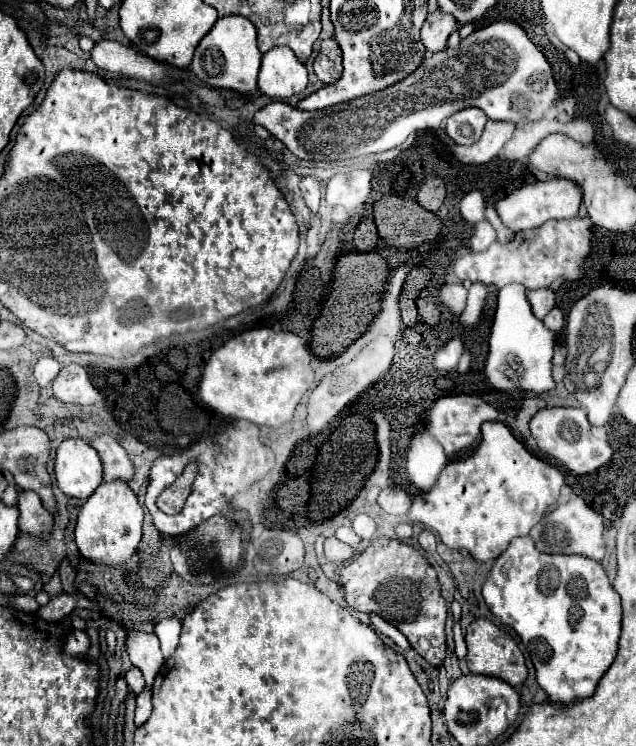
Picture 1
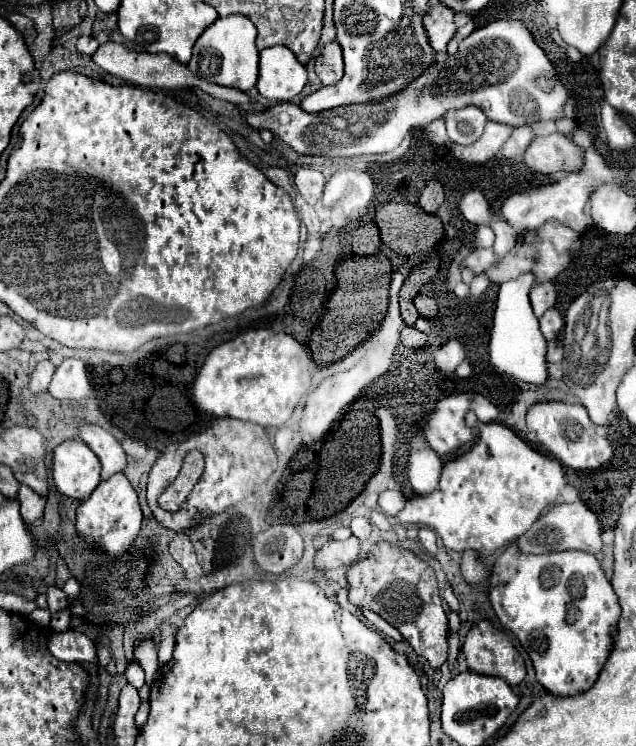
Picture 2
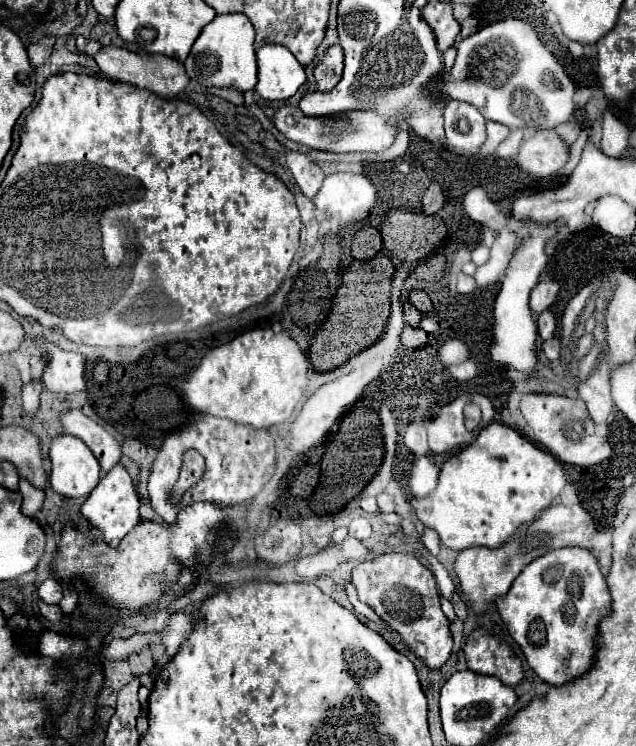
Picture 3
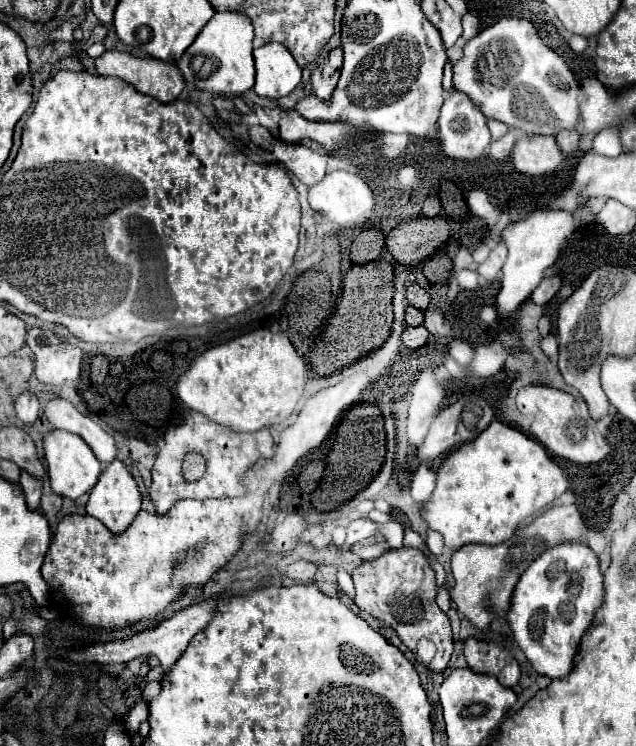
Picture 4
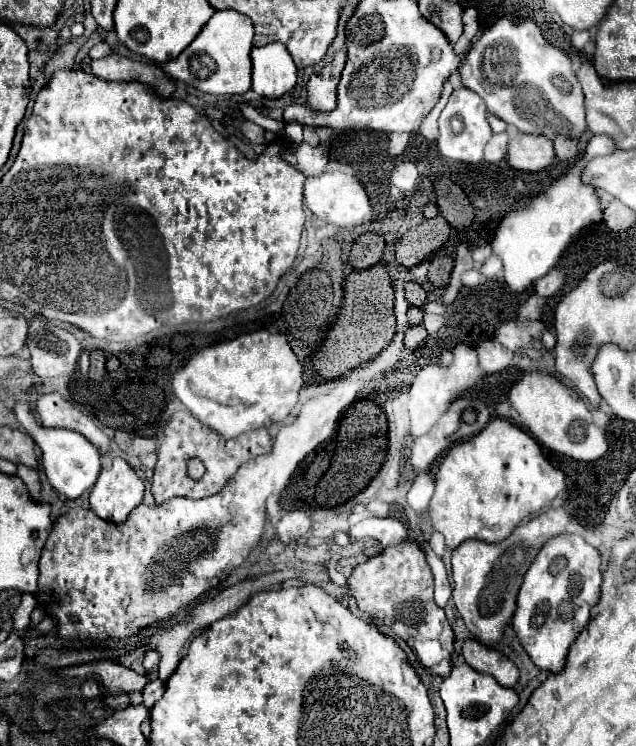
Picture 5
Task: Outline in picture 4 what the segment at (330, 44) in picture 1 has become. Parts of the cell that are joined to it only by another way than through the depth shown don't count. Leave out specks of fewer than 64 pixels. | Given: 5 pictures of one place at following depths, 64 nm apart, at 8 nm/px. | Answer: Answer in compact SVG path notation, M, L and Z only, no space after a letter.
M334 48L326 60L312 72L312 94L318 98L330 98L342 70L342 50Z

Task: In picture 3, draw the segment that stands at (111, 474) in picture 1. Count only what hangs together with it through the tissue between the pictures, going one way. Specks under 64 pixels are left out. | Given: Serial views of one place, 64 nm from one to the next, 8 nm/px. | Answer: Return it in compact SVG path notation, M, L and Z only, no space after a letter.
M80 410L62 412L62 424L68 434L80 438L98 458L102 472L110 472L122 458L122 448L118 440L108 434L100 424L84 416Z

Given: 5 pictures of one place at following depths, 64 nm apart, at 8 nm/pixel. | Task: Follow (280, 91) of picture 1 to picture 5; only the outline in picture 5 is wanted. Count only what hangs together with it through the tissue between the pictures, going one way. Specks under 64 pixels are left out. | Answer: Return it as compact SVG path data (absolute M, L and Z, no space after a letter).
M266 44L252 50L252 90L266 98L280 98L298 80L298 68L290 52L280 44Z

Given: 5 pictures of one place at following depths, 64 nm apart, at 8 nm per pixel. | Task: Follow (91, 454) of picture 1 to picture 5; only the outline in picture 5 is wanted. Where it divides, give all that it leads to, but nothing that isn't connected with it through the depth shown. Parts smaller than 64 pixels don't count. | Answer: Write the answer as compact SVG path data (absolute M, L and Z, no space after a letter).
M42 426L28 432L34 438L34 442L42 448L44 472L48 476L48 482L58 494L64 494L66 498L76 500L96 484L96 478L100 474L100 452L82 434L70 432L64 428L42 428Z

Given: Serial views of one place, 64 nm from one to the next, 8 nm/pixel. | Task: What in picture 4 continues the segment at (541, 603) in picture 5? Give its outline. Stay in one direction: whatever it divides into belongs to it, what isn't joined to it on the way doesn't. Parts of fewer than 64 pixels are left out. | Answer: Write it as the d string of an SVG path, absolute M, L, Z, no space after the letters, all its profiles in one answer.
M564 542L540 554L520 576L510 598L506 620L532 668L542 676L558 680L572 672L582 636L602 602L604 586L596 554L586 544Z

